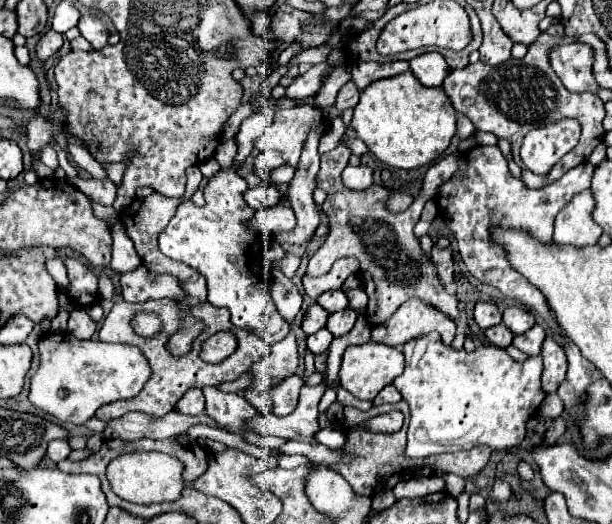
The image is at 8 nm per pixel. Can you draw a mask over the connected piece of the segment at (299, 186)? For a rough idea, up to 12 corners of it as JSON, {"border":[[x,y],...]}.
{"border":[[311,134],[301,154],[289,200],[297,228],[277,242],[307,244],[321,222],[313,202],[319,138]]}

